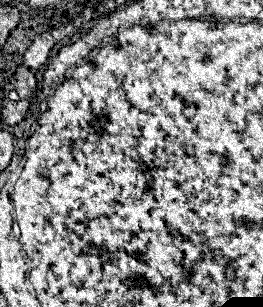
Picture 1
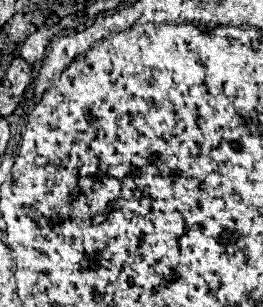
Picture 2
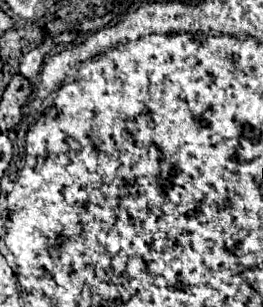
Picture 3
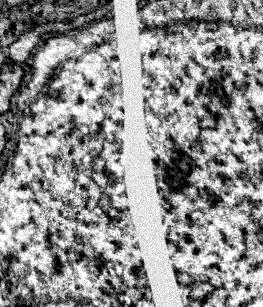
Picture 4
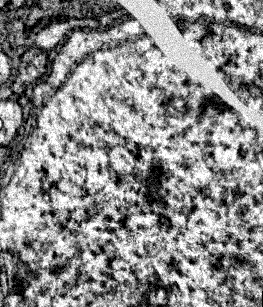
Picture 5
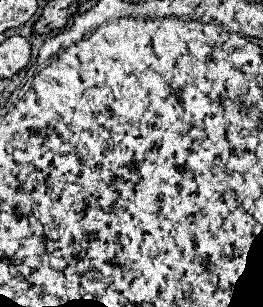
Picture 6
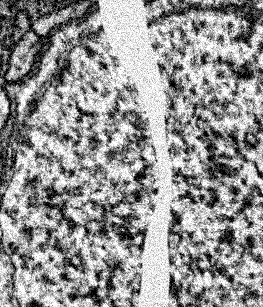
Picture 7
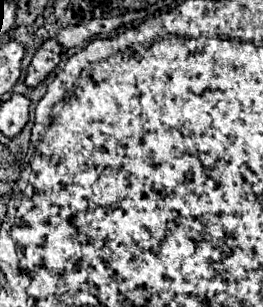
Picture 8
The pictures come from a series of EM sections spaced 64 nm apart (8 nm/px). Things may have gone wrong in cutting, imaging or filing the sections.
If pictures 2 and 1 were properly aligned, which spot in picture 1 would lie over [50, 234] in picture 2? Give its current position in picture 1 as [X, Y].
[63, 235]

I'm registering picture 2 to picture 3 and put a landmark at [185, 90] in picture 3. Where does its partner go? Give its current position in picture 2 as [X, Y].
[187, 77]

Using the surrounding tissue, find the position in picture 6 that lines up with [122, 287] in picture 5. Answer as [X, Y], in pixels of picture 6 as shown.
[80, 254]

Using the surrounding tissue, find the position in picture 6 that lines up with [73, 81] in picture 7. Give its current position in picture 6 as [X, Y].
[97, 51]

